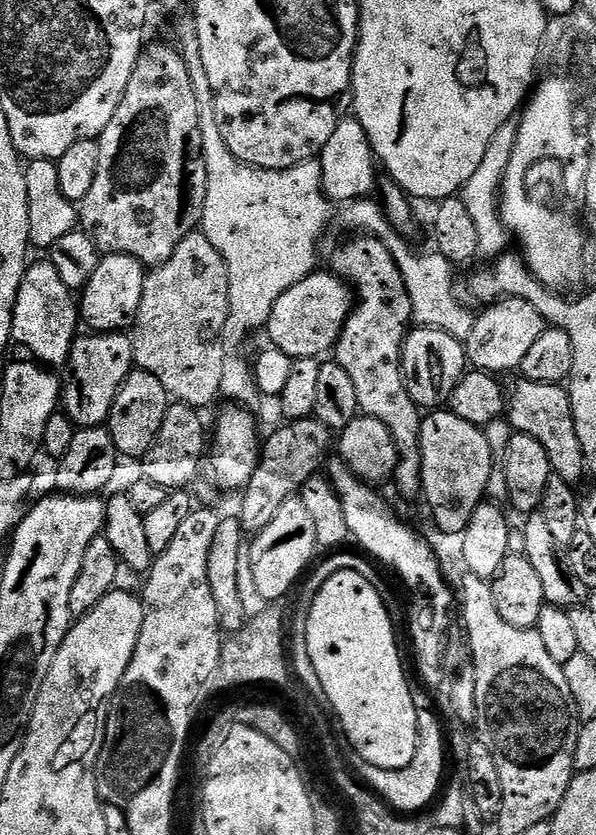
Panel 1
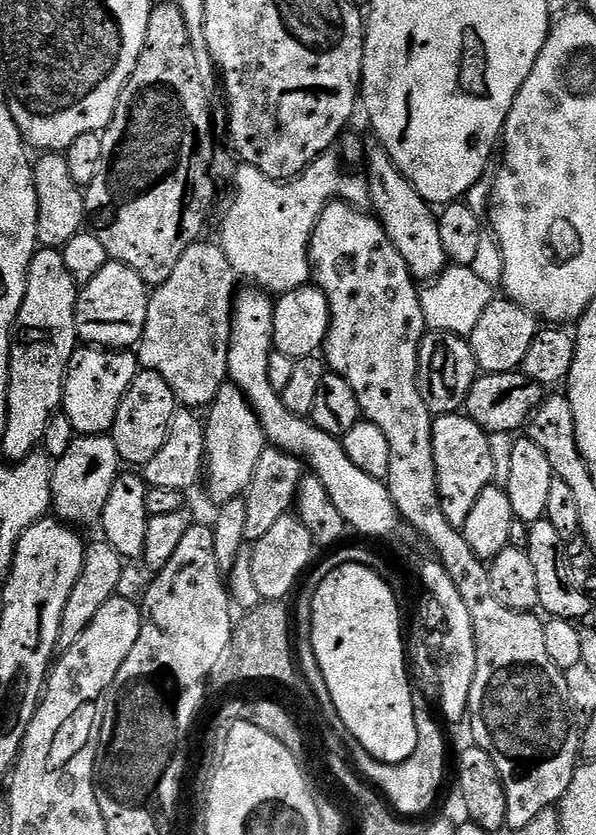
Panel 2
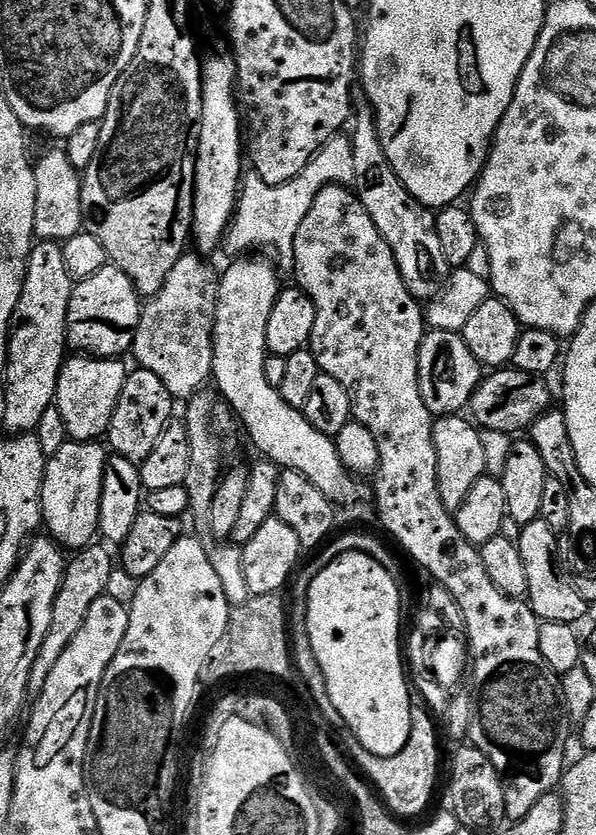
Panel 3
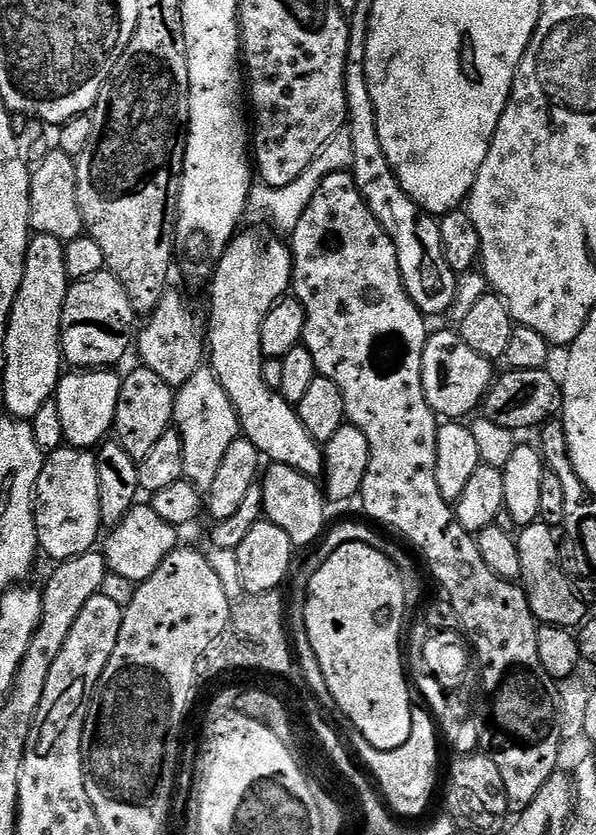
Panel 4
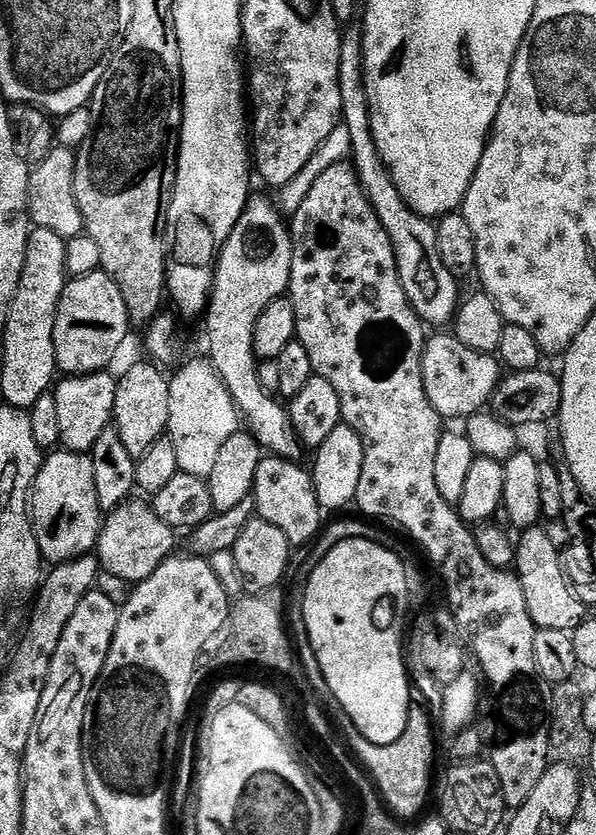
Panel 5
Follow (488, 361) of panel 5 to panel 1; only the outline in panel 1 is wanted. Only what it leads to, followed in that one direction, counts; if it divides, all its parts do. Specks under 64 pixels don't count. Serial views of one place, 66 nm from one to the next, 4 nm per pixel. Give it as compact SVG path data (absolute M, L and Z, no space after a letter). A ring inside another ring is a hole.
M413 327L404 339L402 374L410 398L421 409L436 410L447 405L461 379L469 371L468 353L465 345L456 337L440 329Z

